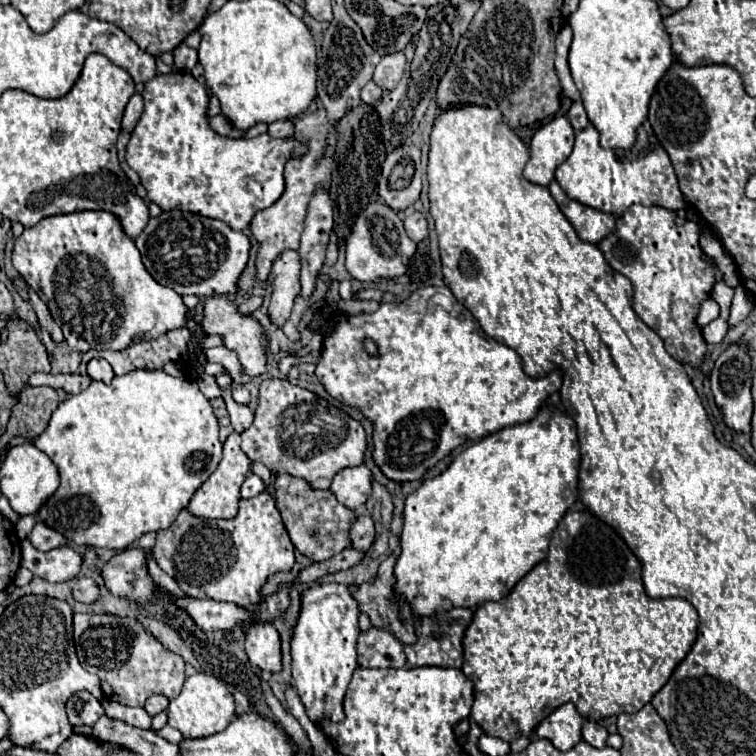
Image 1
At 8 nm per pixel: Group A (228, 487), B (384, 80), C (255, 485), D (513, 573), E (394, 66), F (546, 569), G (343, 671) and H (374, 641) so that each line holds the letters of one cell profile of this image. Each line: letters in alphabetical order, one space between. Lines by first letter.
A
B E
C
D
F
G
H

